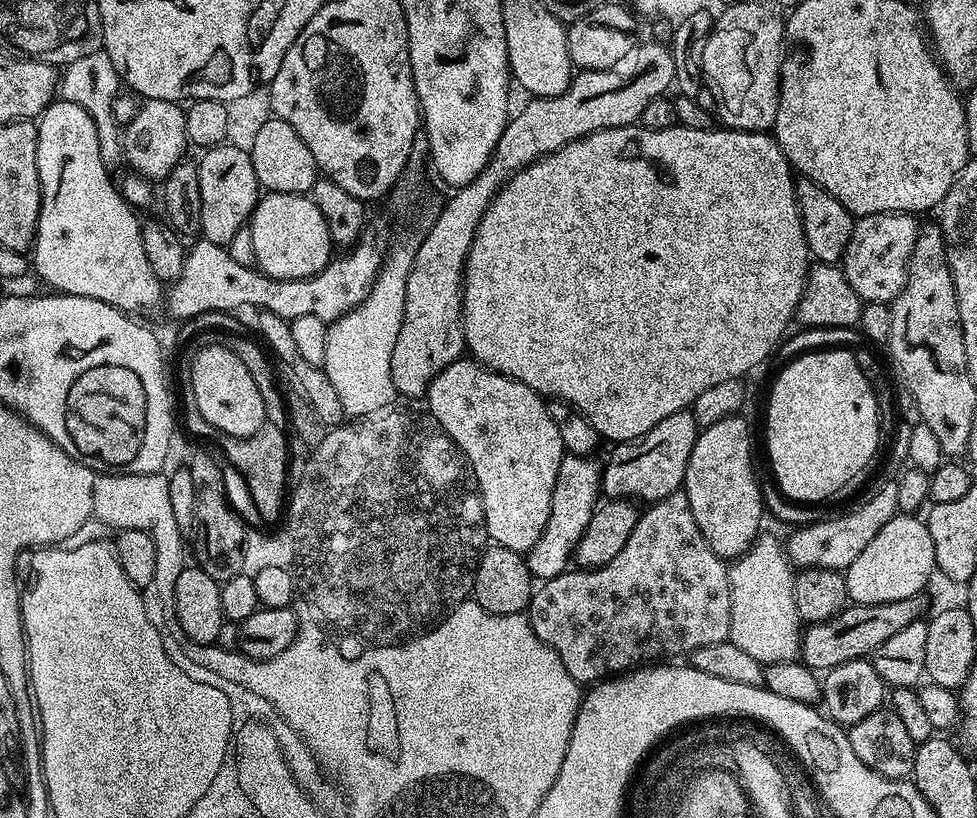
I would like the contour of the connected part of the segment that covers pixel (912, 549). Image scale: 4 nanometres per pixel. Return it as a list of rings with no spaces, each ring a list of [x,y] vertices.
[[[898,514],[890,518],[890,522],[886,522],[886,526],[878,530],[878,534],[874,534],[874,538],[866,545],[866,550],[862,550],[858,558],[854,558],[852,565],[844,572],[844,581],[848,587],[848,599],[852,604],[881,604],[921,595],[928,584],[928,575],[936,571],[934,541],[930,538],[927,523],[916,514]]]

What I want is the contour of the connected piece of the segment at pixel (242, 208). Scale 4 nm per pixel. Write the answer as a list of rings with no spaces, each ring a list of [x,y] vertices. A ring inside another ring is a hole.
[[[225,142],[219,144],[217,148],[209,148],[201,155],[204,157],[198,160],[200,170],[198,186],[202,186],[202,218],[200,219],[199,235],[205,240],[225,246],[230,242],[230,238],[234,238],[234,234],[238,234],[240,228],[249,223],[252,211],[256,208],[256,201],[262,195],[260,183],[254,174],[251,151],[247,147],[239,148],[238,145],[232,143]]]

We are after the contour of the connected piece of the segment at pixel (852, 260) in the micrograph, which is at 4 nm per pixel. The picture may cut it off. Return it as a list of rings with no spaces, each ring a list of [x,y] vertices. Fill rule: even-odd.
[[[883,212],[882,214],[861,216],[853,223],[852,235],[842,259],[842,271],[846,282],[850,282],[850,286],[854,286],[854,294],[858,294],[861,301],[869,304],[891,305],[904,288],[904,283],[908,281],[908,264],[912,260],[912,251],[916,245],[918,231],[916,220],[915,215],[907,212]]]

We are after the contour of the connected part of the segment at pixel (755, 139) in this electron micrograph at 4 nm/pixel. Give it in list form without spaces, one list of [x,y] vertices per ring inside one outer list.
[[[629,126],[626,128],[603,128],[589,136],[578,138],[566,146],[562,146],[557,152],[549,156],[541,156],[533,164],[525,166],[521,172],[513,174],[511,180],[501,188],[500,193],[488,203],[486,214],[482,214],[476,236],[468,247],[468,257],[464,263],[464,342],[471,359],[479,360],[481,364],[500,372],[503,376],[514,378],[526,386],[530,386],[535,392],[545,398],[565,400],[567,404],[578,409],[588,419],[590,426],[598,430],[598,434],[605,441],[623,442],[636,440],[639,436],[645,436],[662,418],[670,418],[670,414],[691,409],[697,400],[710,386],[718,386],[718,382],[730,382],[744,378],[751,368],[756,368],[776,348],[776,343],[784,336],[788,323],[793,323],[796,315],[796,307],[804,293],[804,287],[808,281],[810,267],[810,255],[806,242],[806,234],[803,233],[803,222],[800,217],[799,204],[796,201],[796,180],[794,169],[784,157],[779,142],[775,135],[768,132],[739,132],[733,128],[713,126],[710,128],[686,128],[677,126],[666,130],[650,130],[643,126]]]

